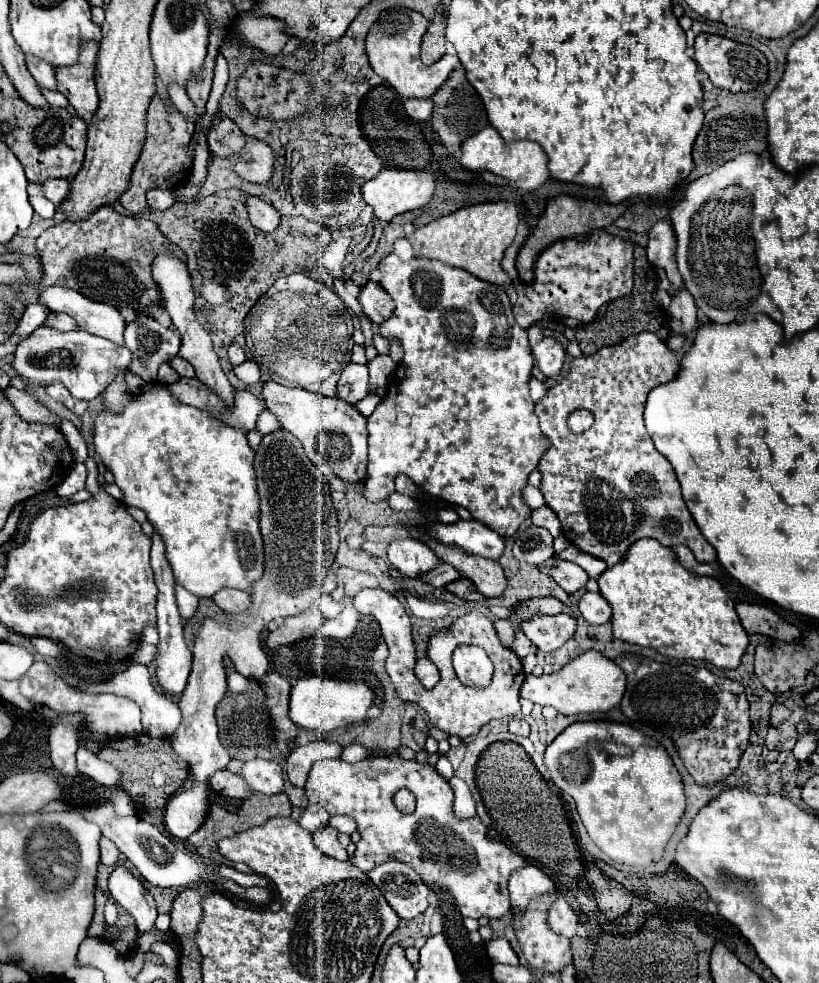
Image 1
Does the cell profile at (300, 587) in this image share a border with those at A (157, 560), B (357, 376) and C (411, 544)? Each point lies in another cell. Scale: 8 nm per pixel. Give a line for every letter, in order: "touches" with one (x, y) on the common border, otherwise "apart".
A: touches (189, 673)
B: apart
C: apart

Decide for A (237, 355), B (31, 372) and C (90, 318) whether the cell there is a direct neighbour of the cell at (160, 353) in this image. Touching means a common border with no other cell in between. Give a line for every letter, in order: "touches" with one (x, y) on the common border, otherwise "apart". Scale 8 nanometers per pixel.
A: apart
B: touches (131, 356)
C: touches (123, 335)

